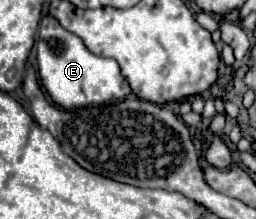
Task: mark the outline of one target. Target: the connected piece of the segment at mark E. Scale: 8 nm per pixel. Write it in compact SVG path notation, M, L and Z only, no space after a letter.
M45 16L41 20L37 64L43 88L47 90L51 100L65 110L105 105L115 100L123 100L131 94L127 80L119 72L119 64L113 58L103 58L89 52L83 40L73 32L65 30L53 16Z

